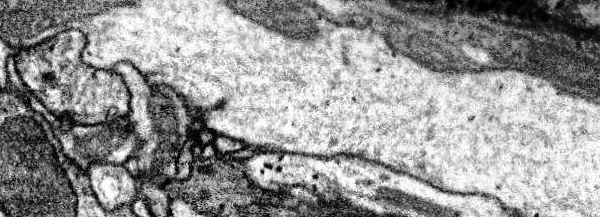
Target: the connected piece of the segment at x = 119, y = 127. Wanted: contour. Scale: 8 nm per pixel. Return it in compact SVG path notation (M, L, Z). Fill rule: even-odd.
M27 90L27 98L29 98L29 106L31 106L35 112L43 114L45 120L53 126L53 132L55 132L55 136L57 136L59 142L61 142L63 154L65 154L71 162L75 162L77 166L81 166L81 168L87 168L87 166L93 164L93 162L125 164L125 162L129 160L129 156L133 154L133 150L139 146L139 138L135 138L133 126L131 126L131 122L129 122L127 116L123 116L123 118L119 118L119 120L115 120L115 122L103 122L103 124L93 124L93 126L75 124L75 126L71 126L69 134L63 134L63 132L59 130L61 124L59 124L59 120L55 118L55 114L51 114L51 112L39 102L39 98L35 98L35 94L31 94L31 90Z

